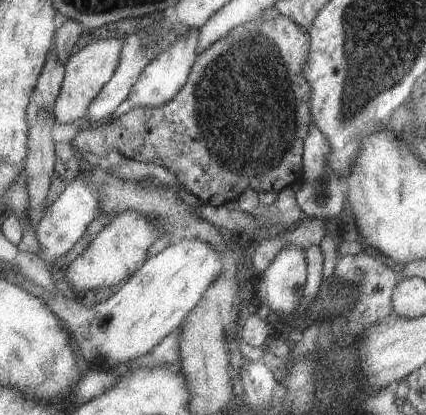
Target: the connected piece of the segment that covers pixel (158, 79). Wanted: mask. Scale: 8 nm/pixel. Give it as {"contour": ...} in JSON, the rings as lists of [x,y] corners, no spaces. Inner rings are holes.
{"contour":[[[192,28],[186,36],[177,39],[166,52],[162,52],[156,60],[152,60],[138,81],[134,84],[130,95],[126,101],[123,101],[112,115],[111,119],[122,117],[136,106],[157,108],[165,103],[172,101],[180,90],[186,85],[193,65],[199,56],[197,52],[199,46],[201,28]]]}

